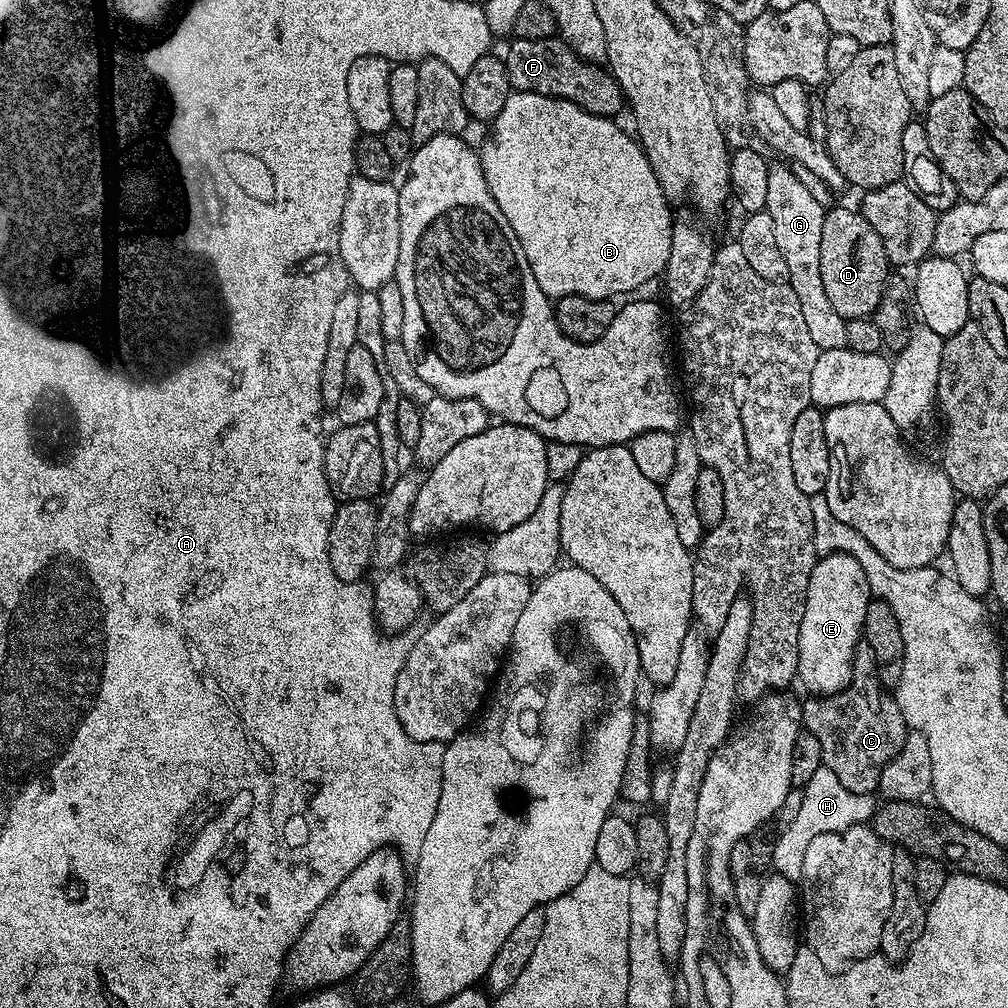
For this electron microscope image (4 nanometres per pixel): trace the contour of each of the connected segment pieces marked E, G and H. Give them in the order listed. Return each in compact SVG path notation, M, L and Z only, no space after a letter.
M829 552L817 559L806 586L806 606L802 610L802 622L798 630L798 684L812 696L838 694L850 682L854 670L856 647L862 642L866 606L874 599L866 582L866 570L858 566L858 558L850 558L845 552Z
M773 163L768 169L770 179L766 190L766 211L774 222L774 238L778 238L778 250L786 258L788 279L786 283L798 294L802 305L802 319L810 330L810 338L821 349L842 348L846 345L846 321L830 306L826 289L822 287L822 222L825 205L810 196L809 190L795 177L791 167Z
M821 766L810 782L802 785L802 806L794 822L779 829L775 837L772 868L787 880L799 881L802 874L802 858L806 858L806 846L818 834L841 832L855 824L868 824L878 807L878 800L872 794L854 794L854 790L846 790L842 782L838 782L834 770Z

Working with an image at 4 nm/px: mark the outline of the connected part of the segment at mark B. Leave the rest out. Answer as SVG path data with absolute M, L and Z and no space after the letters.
M511 91L506 98L506 106L491 121L492 133L488 136L484 148L479 149L482 170L486 174L486 186L490 186L490 194L494 194L494 202L498 202L498 210L506 214L506 222L518 234L522 254L526 254L526 262L530 262L530 270L534 270L534 278L538 278L538 286L549 298L561 296L581 296L591 300L611 300L620 298L623 292L632 292L652 279L659 277L670 258L670 238L672 237L672 212L670 201L665 196L654 170L650 166L648 156L639 139L631 131L623 132L616 125L615 119L590 114L582 110L582 106L574 106L574 102L566 102L562 98L530 94L528 92Z

